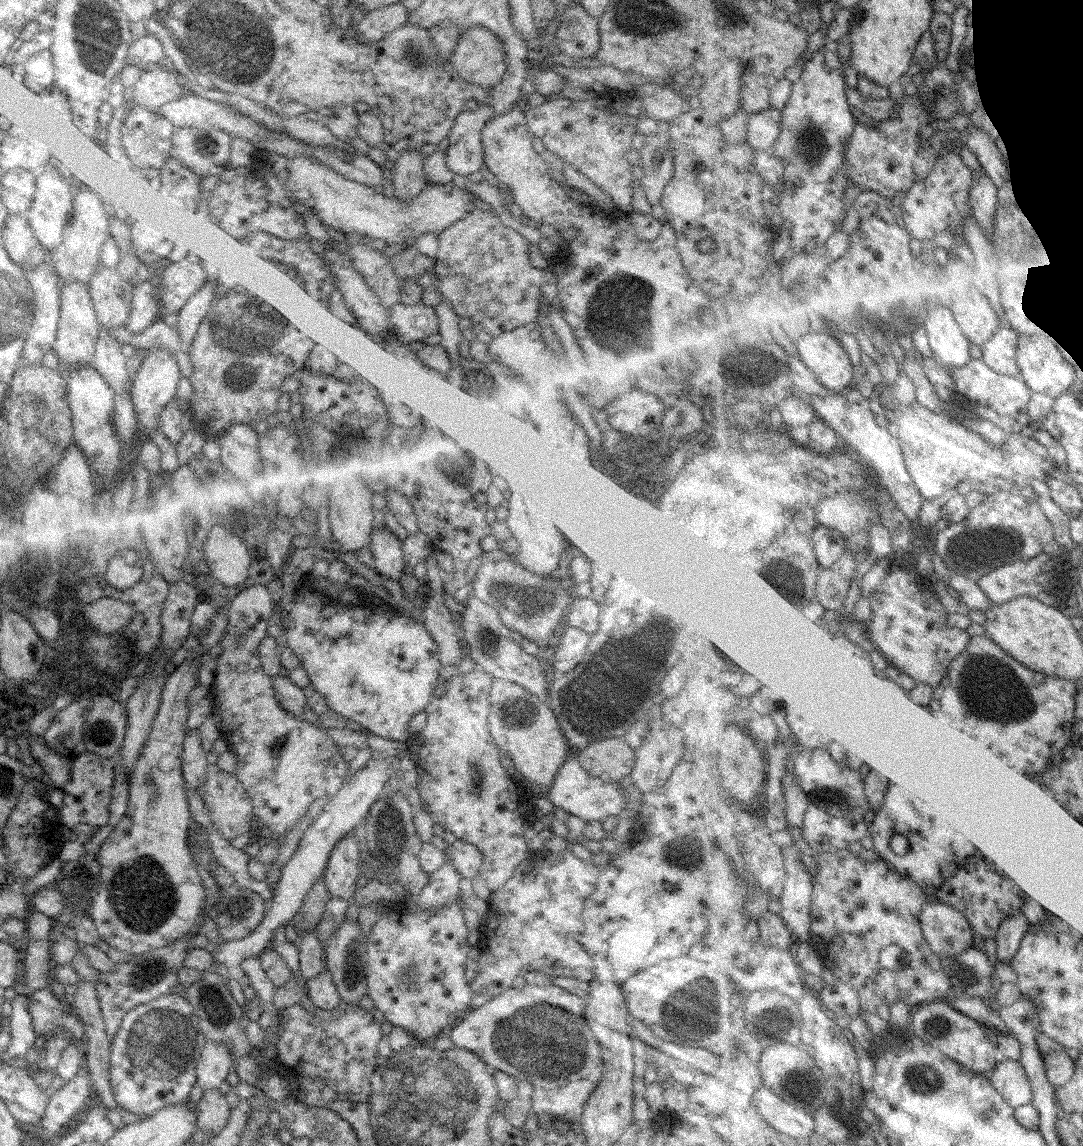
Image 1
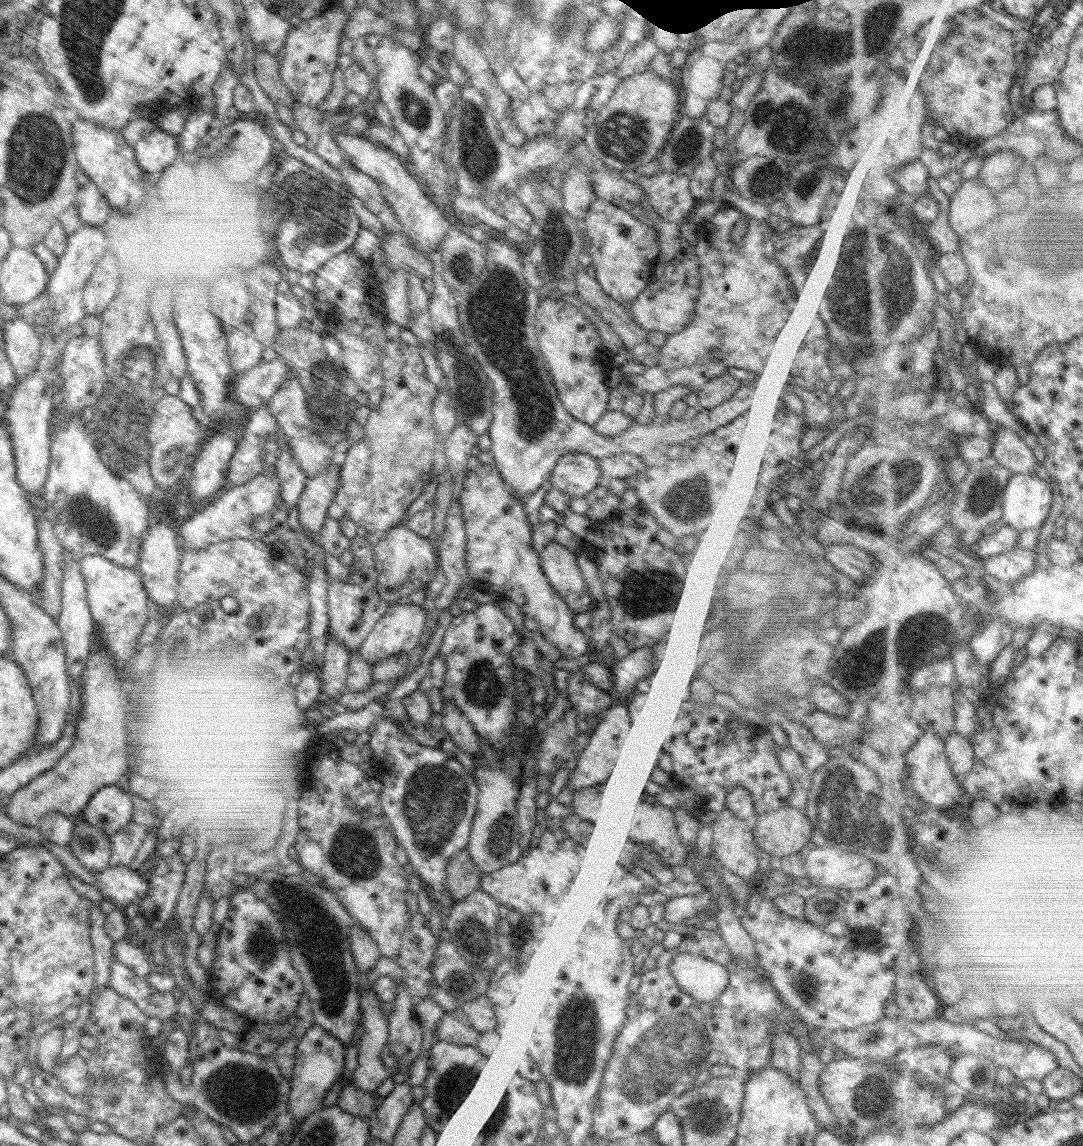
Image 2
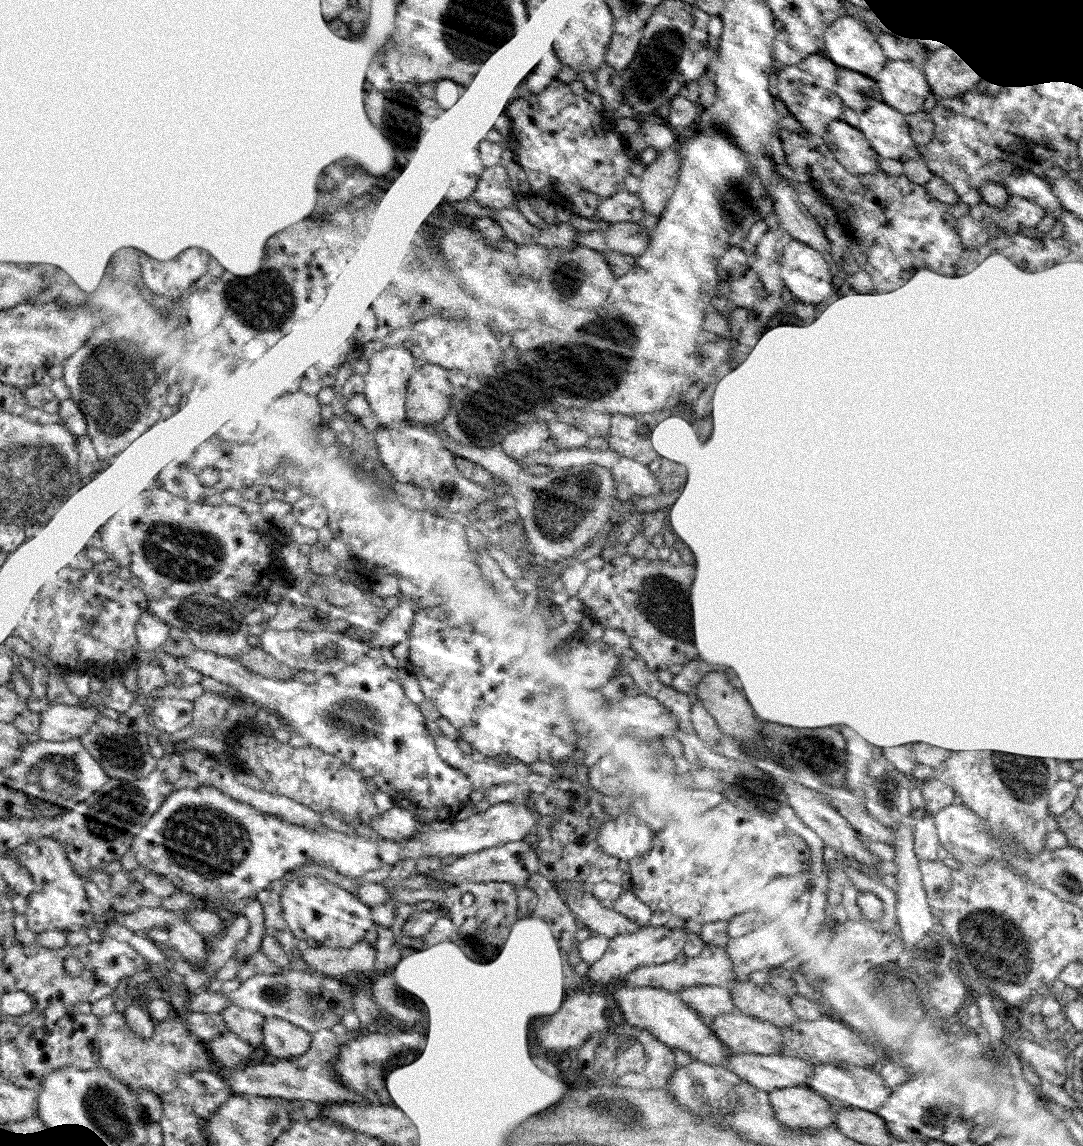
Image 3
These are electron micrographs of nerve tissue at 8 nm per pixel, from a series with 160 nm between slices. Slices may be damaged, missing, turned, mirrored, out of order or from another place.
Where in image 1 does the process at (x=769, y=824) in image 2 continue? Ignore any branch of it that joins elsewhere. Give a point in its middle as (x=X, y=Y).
(x=611, y=759)

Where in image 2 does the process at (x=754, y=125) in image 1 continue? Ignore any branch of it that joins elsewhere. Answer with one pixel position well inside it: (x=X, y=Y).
(x=974, y=204)

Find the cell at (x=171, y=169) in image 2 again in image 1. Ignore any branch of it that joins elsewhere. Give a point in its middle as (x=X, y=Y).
(x=16, y=185)

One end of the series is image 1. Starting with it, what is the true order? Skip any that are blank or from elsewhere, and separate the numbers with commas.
1, 3, 2

